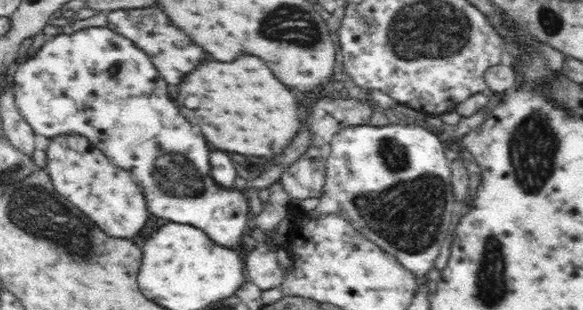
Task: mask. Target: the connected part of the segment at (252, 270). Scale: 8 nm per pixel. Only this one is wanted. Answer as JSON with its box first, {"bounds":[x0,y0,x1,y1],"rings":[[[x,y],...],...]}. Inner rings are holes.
{"bounds":[245,245,286,291],"rings":[[[258,245],[255,250],[248,250],[245,257],[245,275],[259,289],[267,291],[272,287],[281,286],[286,278],[286,273],[277,264],[276,252],[279,247],[267,248]]]}

